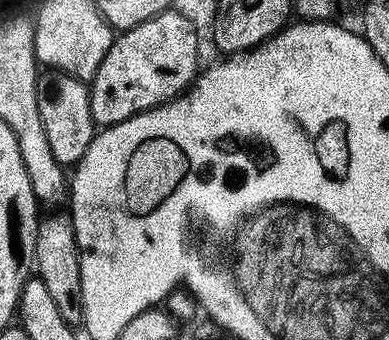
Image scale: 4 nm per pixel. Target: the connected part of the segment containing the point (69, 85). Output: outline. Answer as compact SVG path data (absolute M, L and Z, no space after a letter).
M57 71L38 78L40 123L44 123L44 135L48 135L48 147L52 147L52 155L56 155L63 167L77 165L94 138L96 124L90 106L90 88L87 82Z

